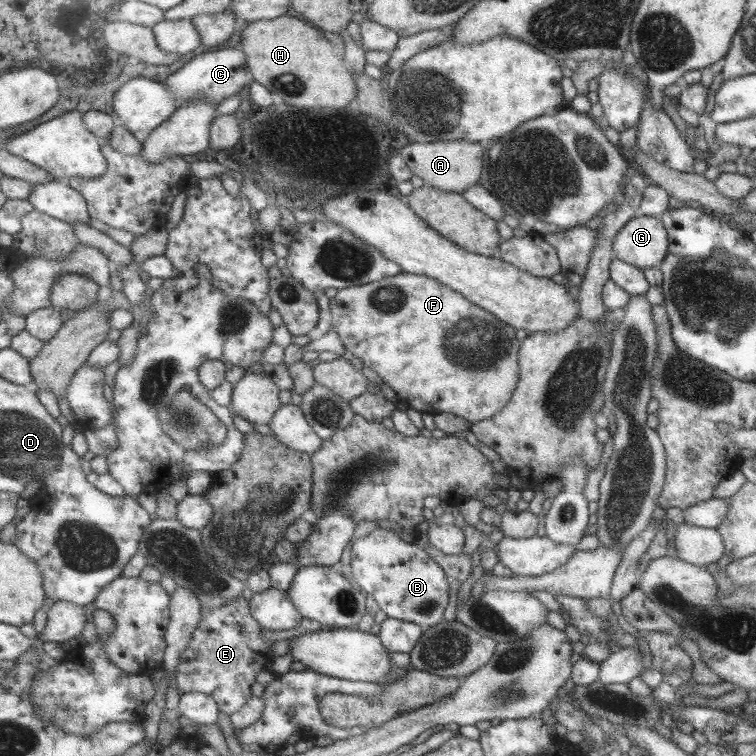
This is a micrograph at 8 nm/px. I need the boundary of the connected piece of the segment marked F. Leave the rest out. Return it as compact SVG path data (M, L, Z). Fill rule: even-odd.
M401 273L366 285L338 289L337 294L330 299L330 306L334 318L333 329L340 335L345 349L351 352L354 357L361 359L363 365L375 370L382 381L395 391L399 401L404 402L409 408L431 415L448 412L464 418L467 422L475 423L485 418L491 418L493 414L499 412L509 402L513 391L515 391L517 377L519 377L517 352L520 344L515 337L516 330L500 322L493 314L483 310L476 303L469 302L464 295L451 290L444 283L439 283L434 278L425 275Z

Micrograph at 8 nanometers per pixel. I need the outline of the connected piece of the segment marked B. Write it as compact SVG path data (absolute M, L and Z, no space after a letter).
M377 527L364 537L351 542L347 557L355 582L371 595L387 616L416 622L428 628L443 620L443 610L449 600L447 580L443 570L427 556L425 549L405 542L399 533Z

